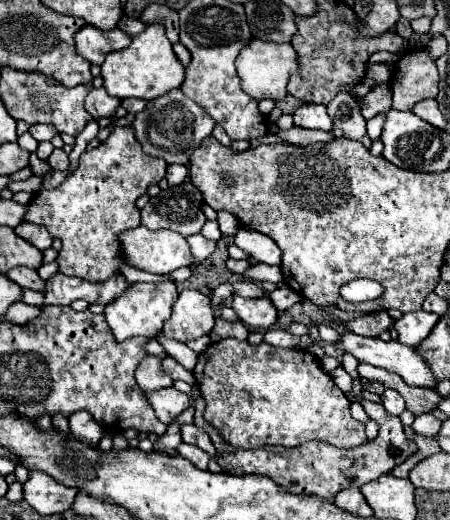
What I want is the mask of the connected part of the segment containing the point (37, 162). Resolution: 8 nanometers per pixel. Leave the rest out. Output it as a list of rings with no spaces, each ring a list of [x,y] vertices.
[[[35,152],[30,154],[29,165],[33,175],[45,175],[51,170],[47,162],[40,160]]]

